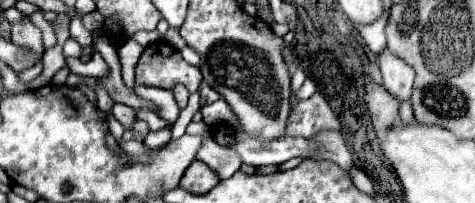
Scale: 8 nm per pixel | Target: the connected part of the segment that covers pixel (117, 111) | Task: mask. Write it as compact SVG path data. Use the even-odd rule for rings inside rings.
M115 103L113 105L113 115L117 117L117 121L121 121L121 125L127 129L133 121L135 121L135 111L123 103Z

